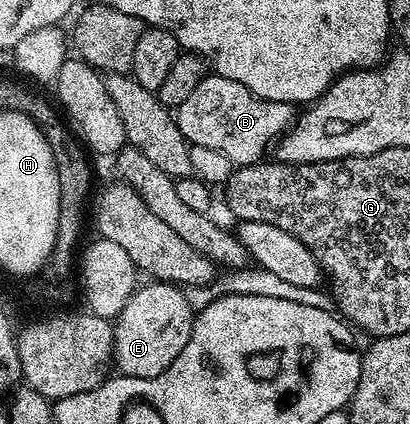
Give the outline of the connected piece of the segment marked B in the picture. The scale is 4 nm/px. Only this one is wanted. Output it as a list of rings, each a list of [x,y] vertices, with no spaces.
[[[217,73],[207,74],[200,85],[196,85],[188,101],[176,109],[178,128],[187,143],[204,145],[216,149],[228,157],[239,168],[254,163],[266,151],[266,146],[286,134],[296,118],[296,107],[292,103],[268,101],[256,97],[240,81],[232,81]]]

